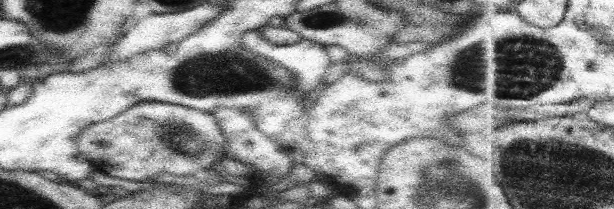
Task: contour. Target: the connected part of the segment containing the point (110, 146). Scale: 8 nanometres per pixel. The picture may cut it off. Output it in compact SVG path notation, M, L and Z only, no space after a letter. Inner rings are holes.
M140 101L116 117L85 127L78 134L77 144L95 170L104 171L114 178L136 182L152 181L164 173L177 176L199 175L210 169L217 159L226 157L225 135L212 112L161 101Z

